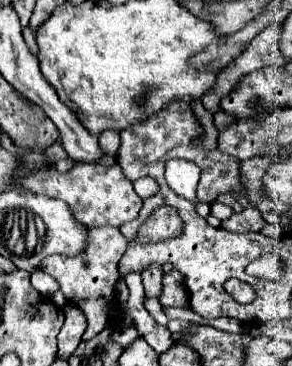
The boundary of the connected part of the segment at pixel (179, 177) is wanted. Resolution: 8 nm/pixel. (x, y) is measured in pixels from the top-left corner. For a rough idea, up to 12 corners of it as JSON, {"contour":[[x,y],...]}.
{"contour":[[188,160],[166,162],[168,186],[206,218],[210,204],[196,198],[200,168]]}

